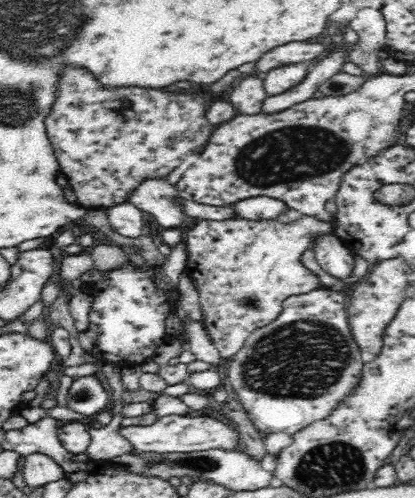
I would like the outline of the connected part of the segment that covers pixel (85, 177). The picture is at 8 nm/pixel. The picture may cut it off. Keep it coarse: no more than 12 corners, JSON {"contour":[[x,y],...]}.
{"contour":[[63,67],[45,128],[79,206],[209,141],[204,89]]}

